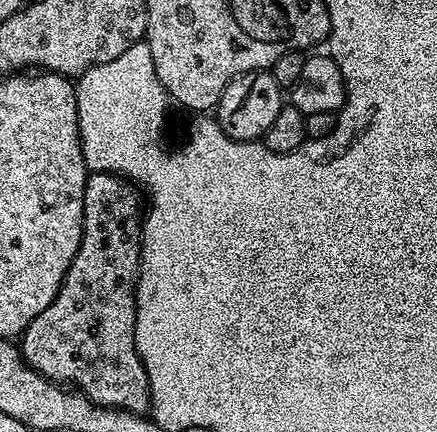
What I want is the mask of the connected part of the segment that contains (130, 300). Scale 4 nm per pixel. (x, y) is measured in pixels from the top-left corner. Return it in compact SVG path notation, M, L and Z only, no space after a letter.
M89 173L78 252L58 296L24 329L18 349L25 362L51 382L79 390L98 406L147 415L152 393L134 344L141 233L141 191L118 174Z

